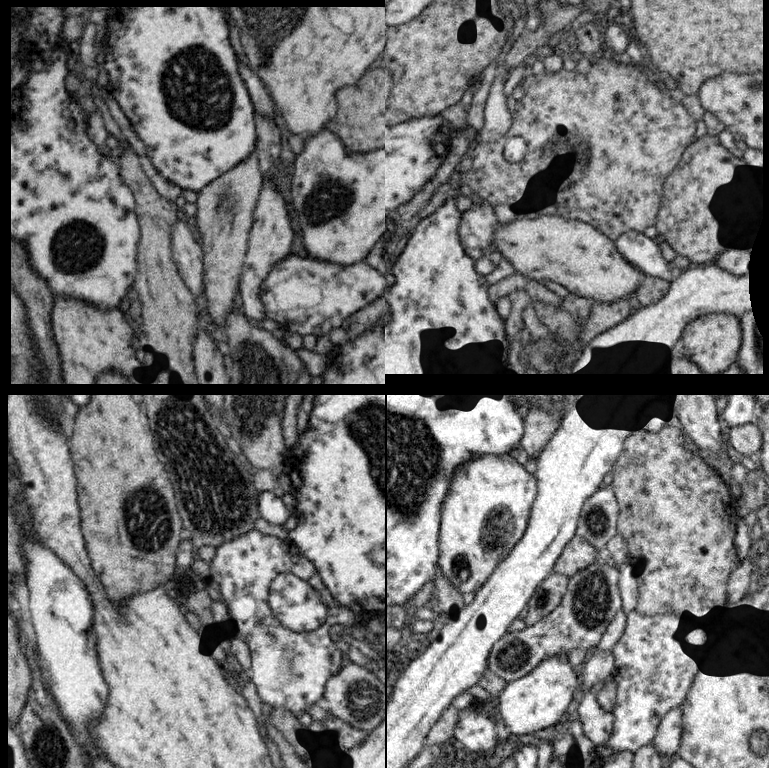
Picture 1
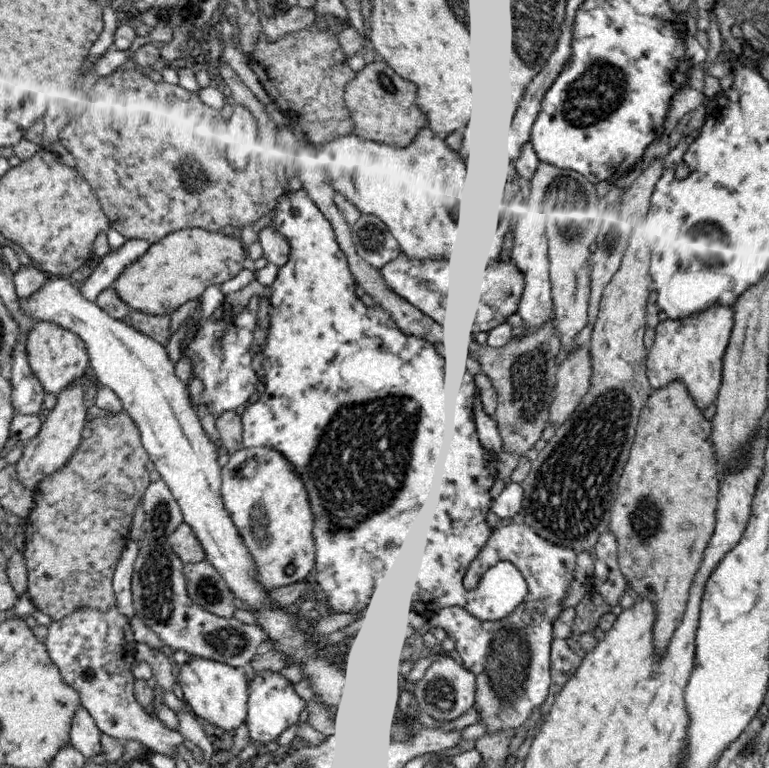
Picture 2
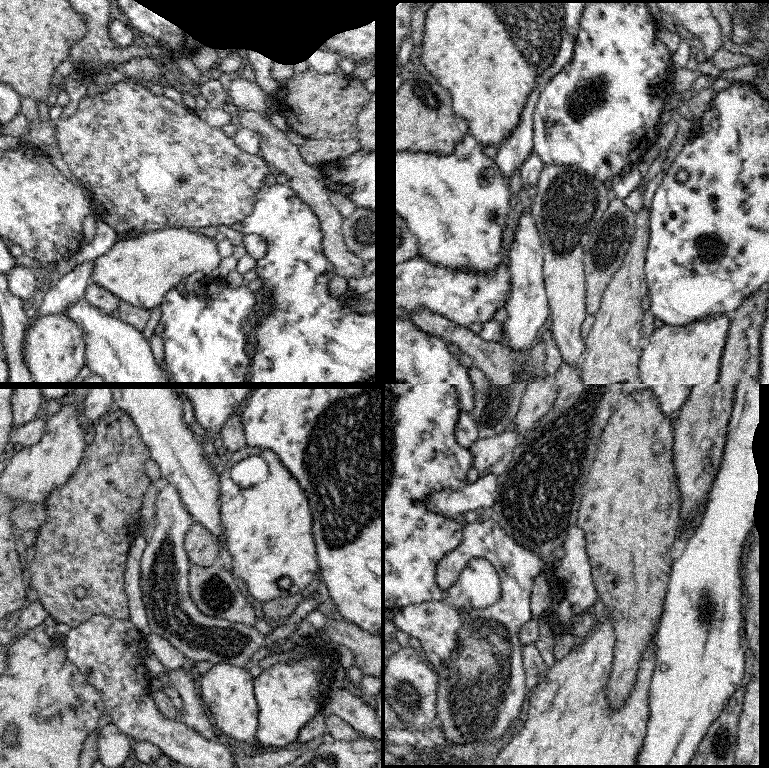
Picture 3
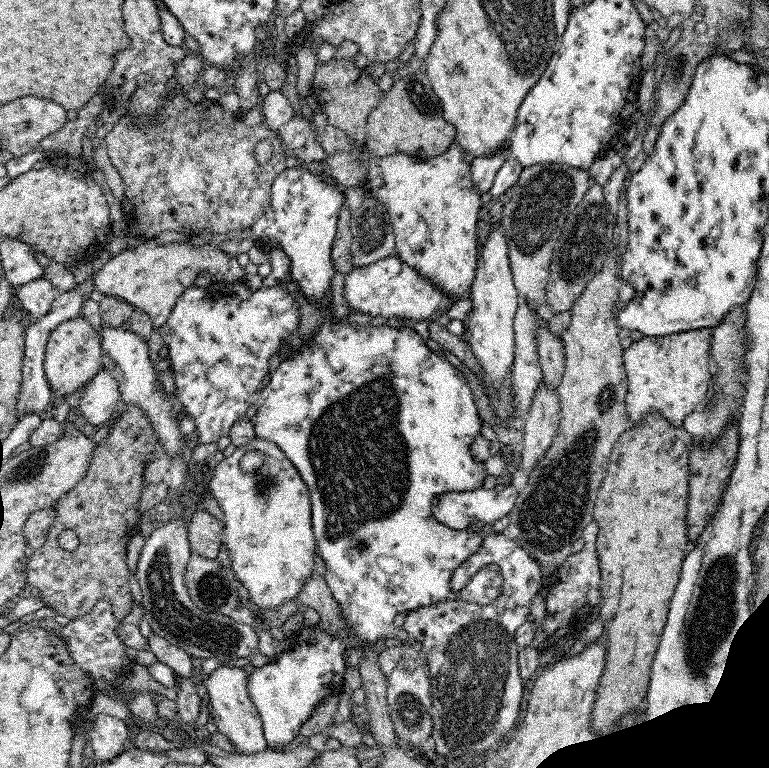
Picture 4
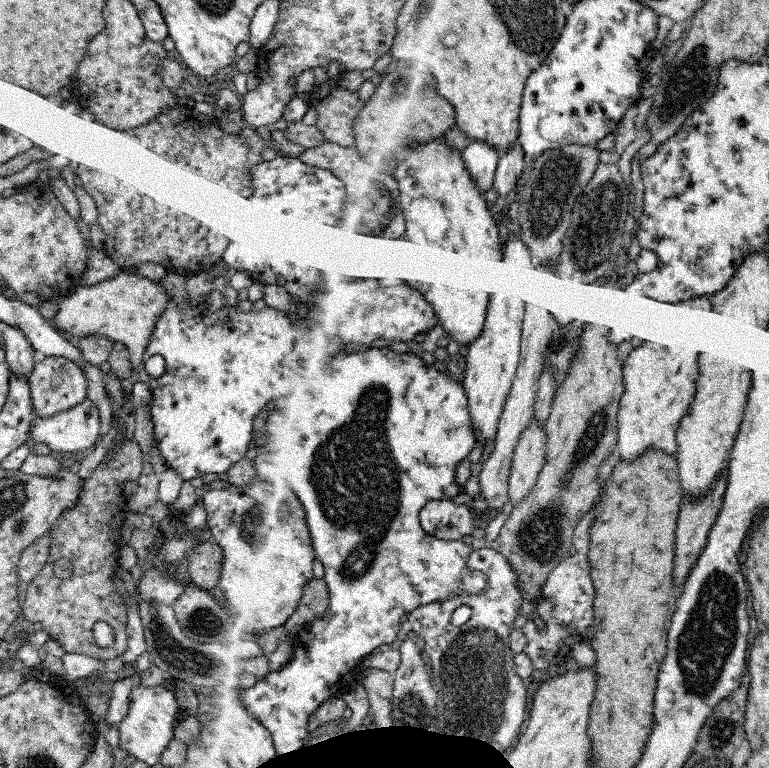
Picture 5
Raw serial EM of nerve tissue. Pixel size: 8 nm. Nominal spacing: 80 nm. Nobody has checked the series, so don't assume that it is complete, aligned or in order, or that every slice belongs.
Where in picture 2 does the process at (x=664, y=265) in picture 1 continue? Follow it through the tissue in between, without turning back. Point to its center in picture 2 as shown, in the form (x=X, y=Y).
(x=110, y=268)

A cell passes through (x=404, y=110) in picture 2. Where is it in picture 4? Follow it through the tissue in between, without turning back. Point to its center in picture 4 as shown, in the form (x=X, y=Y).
(x=408, y=119)

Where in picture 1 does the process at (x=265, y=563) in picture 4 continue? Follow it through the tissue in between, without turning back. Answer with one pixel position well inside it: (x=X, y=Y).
(x=489, y=502)

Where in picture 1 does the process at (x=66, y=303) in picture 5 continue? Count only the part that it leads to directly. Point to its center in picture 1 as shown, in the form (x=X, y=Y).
(x=576, y=255)

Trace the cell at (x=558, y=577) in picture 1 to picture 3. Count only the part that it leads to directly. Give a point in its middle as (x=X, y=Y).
(x=213, y=591)

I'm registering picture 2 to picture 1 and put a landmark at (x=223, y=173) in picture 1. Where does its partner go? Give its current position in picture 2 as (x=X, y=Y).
(x=569, y=168)

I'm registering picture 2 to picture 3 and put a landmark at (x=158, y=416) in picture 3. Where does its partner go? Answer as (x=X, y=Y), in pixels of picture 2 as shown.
(x=159, y=414)

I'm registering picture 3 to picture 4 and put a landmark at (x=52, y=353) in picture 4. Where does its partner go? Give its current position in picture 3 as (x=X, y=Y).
(x=40, y=347)

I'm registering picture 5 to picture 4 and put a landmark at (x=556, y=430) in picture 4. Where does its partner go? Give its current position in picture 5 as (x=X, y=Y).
(x=550, y=446)

